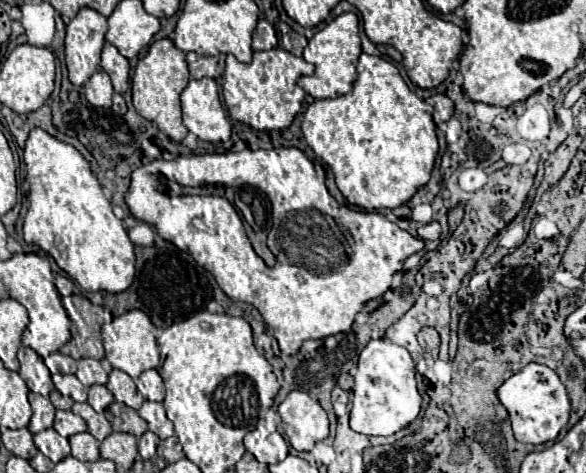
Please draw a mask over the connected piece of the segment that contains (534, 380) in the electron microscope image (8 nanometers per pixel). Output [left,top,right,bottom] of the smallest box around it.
[498,364,570,444]

